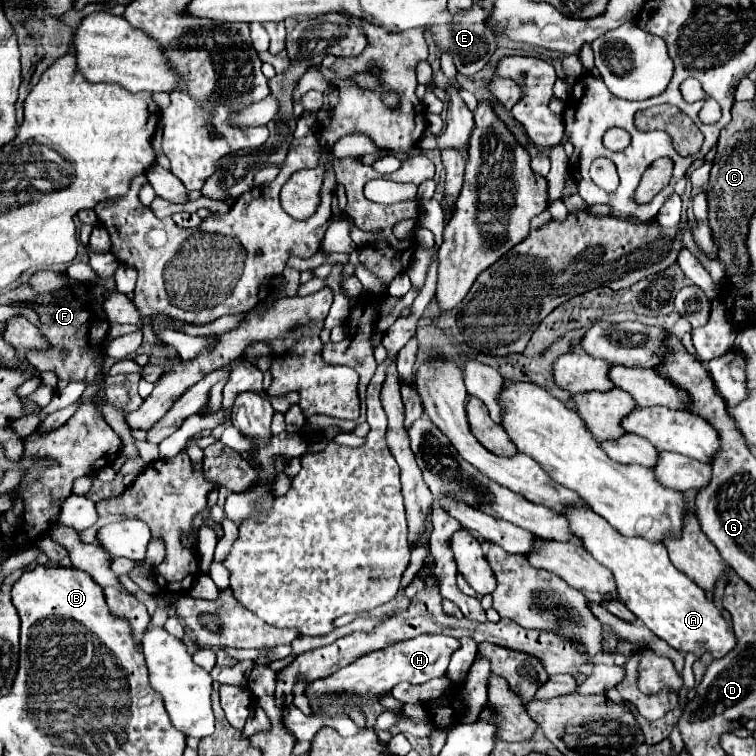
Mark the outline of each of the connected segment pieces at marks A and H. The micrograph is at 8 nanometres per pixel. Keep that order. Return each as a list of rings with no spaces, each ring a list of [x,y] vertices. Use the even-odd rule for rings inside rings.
[[[587,507],[569,509],[565,513],[573,535],[577,535],[583,547],[607,569],[611,569],[621,603],[633,611],[659,639],[667,641],[681,653],[695,653],[701,659],[703,653],[711,653],[713,659],[723,659],[737,645],[731,621],[723,617],[723,611],[705,597],[705,591],[697,587],[685,573],[681,573],[669,559],[665,545],[649,543],[643,537],[625,537],[595,511]]]
[[[419,635],[415,639],[401,641],[401,643],[395,643],[391,647],[385,647],[381,651],[373,651],[373,653],[357,659],[355,663],[343,667],[335,675],[309,683],[307,693],[309,693],[311,699],[317,699],[317,701],[321,701],[323,693],[329,693],[329,691],[347,691],[347,693],[357,695],[357,697],[375,699],[379,695],[389,693],[391,687],[401,683],[401,681],[407,681],[411,685],[421,685],[421,683],[427,683],[435,677],[443,677],[447,673],[447,665],[451,661],[451,655],[459,647],[461,647],[461,643],[455,637]]]

